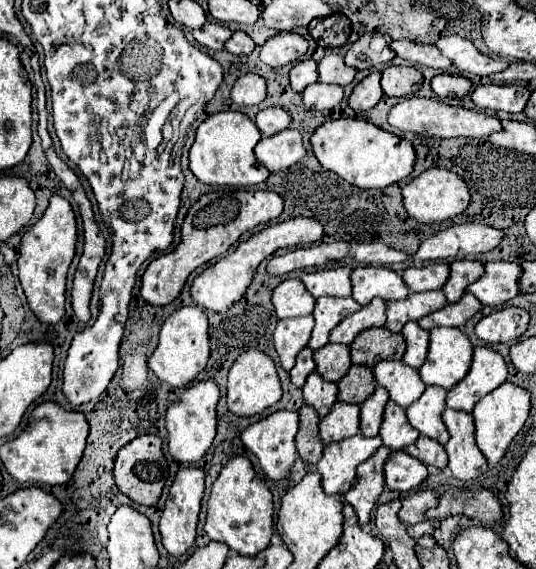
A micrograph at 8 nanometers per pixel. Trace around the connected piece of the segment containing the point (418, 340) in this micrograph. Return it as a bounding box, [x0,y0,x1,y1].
[401,320,429,370]

